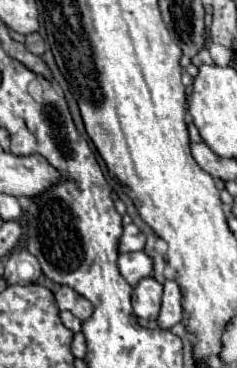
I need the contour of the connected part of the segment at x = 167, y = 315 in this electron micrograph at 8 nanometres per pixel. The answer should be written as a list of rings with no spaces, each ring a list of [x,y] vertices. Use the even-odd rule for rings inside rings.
[[[166,280],[164,284],[164,298],[162,298],[162,308],[158,316],[158,328],[160,330],[170,330],[178,322],[182,322],[182,304],[180,304],[180,288],[174,280]]]

